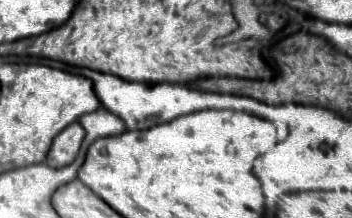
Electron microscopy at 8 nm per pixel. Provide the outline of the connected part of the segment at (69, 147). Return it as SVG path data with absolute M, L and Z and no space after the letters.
M73 122L69 124L55 140L53 140L53 146L47 154L47 160L45 164L51 166L51 168L63 168L63 166L69 166L75 158L77 158L77 152L81 148L81 142L85 138L85 130L81 128L79 122Z

